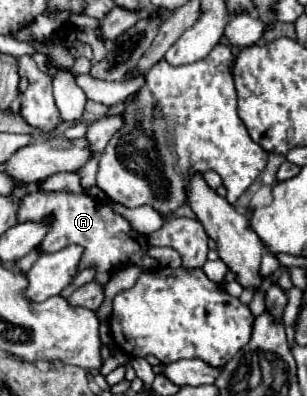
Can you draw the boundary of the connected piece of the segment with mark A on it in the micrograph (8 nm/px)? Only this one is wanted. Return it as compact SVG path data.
M29 193L23 197L23 205L19 209L19 221L41 221L43 217L53 215L51 229L39 249L43 253L59 251L67 245L83 245L85 253L81 259L81 269L85 267L97 267L97 277L101 285L105 285L111 277L111 273L125 265L141 265L143 269L149 269L157 261L147 255L149 243L143 233L137 233L129 227L129 223L115 215L111 207L105 201L95 201L87 195L75 195L75 193Z

